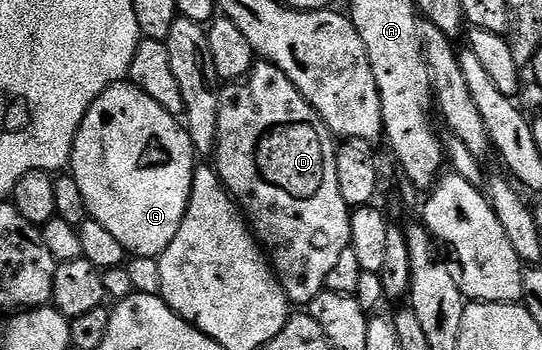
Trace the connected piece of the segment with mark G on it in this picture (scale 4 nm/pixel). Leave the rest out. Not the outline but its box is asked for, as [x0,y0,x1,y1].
[70,81,198,259]

